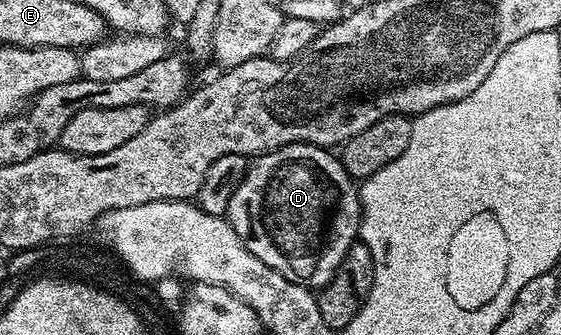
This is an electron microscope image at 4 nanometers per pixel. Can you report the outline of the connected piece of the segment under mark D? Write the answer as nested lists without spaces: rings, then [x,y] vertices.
[[[287,144],[269,152],[263,152],[261,156],[255,157],[249,163],[238,190],[234,190],[234,194],[230,198],[230,206],[226,213],[226,219],[234,230],[234,234],[238,234],[238,238],[242,238],[246,250],[250,250],[250,254],[254,254],[254,258],[258,258],[258,262],[266,262],[266,266],[270,266],[270,270],[278,270],[278,274],[282,274],[290,282],[300,284],[309,290],[319,290],[328,285],[330,278],[334,278],[342,258],[346,256],[350,246],[357,243],[360,235],[360,193],[357,185],[353,183],[347,170],[344,169],[343,163],[337,157],[335,160],[332,155],[333,153],[329,149],[320,148],[317,144]]]

